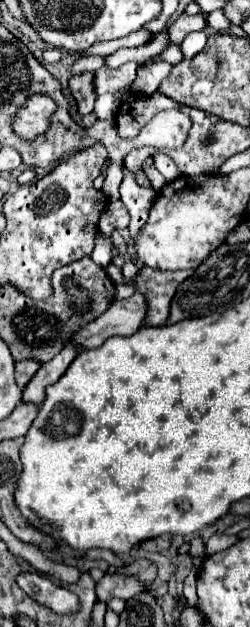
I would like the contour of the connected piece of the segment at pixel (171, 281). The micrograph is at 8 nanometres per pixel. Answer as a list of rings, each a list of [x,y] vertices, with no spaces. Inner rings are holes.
[[[143,268],[137,278],[135,286],[143,292],[147,302],[147,316],[143,320],[143,326],[163,326],[169,316],[169,302],[175,296],[177,286],[189,278],[193,272],[177,270],[177,272],[161,272],[153,268]]]

